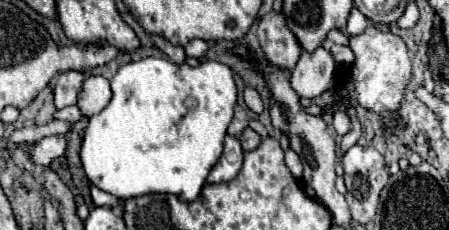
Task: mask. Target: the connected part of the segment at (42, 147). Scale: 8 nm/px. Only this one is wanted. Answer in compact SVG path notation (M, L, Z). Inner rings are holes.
M56 134L56 136L48 136L42 138L34 148L32 148L32 158L38 164L50 166L50 162L58 156L64 156L66 152L66 136L64 134Z

